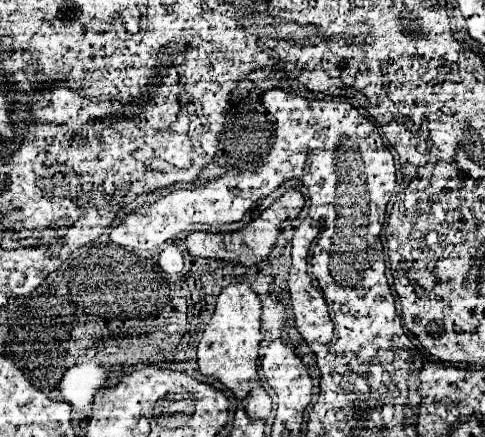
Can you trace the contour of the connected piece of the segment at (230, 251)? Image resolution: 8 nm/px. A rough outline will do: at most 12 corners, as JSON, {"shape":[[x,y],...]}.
{"shape":[[298,188],[232,234],[190,232],[192,258],[258,266],[286,220],[298,218]]}

